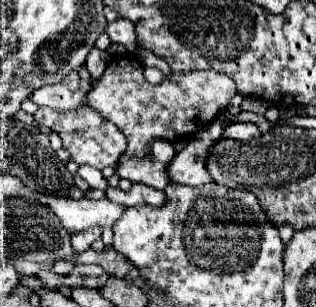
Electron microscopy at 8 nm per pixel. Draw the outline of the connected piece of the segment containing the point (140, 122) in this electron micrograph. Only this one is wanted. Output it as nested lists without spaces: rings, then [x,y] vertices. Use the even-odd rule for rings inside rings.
[[[122,56],[112,60],[104,74],[92,82],[86,104],[94,108],[102,118],[114,122],[126,136],[126,156],[148,158],[152,140],[162,138],[166,142],[174,142],[176,138],[194,134],[196,126],[206,126],[212,122],[228,106],[234,94],[234,80],[214,70],[172,72],[160,84],[150,84],[144,78],[142,62],[134,56]]]

